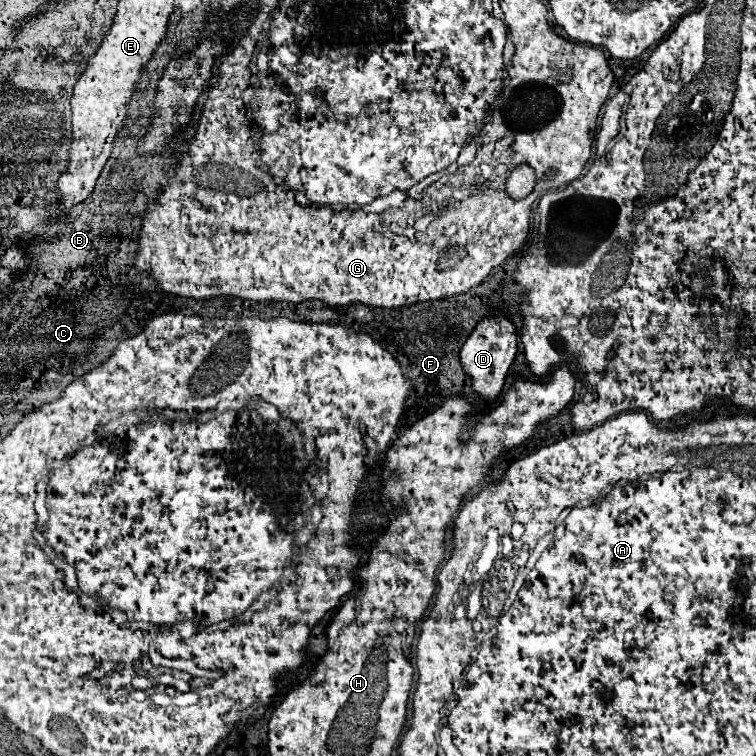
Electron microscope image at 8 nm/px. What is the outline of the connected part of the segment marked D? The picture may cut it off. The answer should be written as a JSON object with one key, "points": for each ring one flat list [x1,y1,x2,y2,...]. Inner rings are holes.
{"points":[[494,312,492,316,486,316,476,330,470,334,466,344,460,350,460,362,466,378,470,380,472,390,484,400,484,404,494,402,504,386,504,378,514,362,518,350,518,338,516,338,516,326,506,318,502,312]]}

